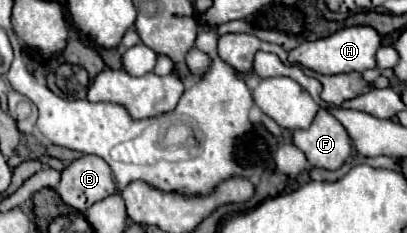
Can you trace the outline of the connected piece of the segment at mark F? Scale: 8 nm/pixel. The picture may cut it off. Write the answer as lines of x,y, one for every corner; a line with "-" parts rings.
323,108
307,130
293,130
293,144
305,152
313,168
337,170
351,156
349,134
343,124

